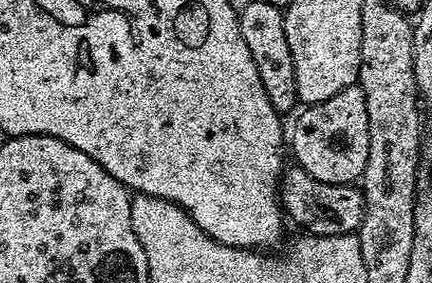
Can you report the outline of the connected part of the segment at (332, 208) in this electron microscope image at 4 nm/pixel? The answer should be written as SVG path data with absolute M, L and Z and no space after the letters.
M292 166L282 177L282 211L309 236L337 236L356 232L364 217L364 193L352 184L318 182L299 166Z

